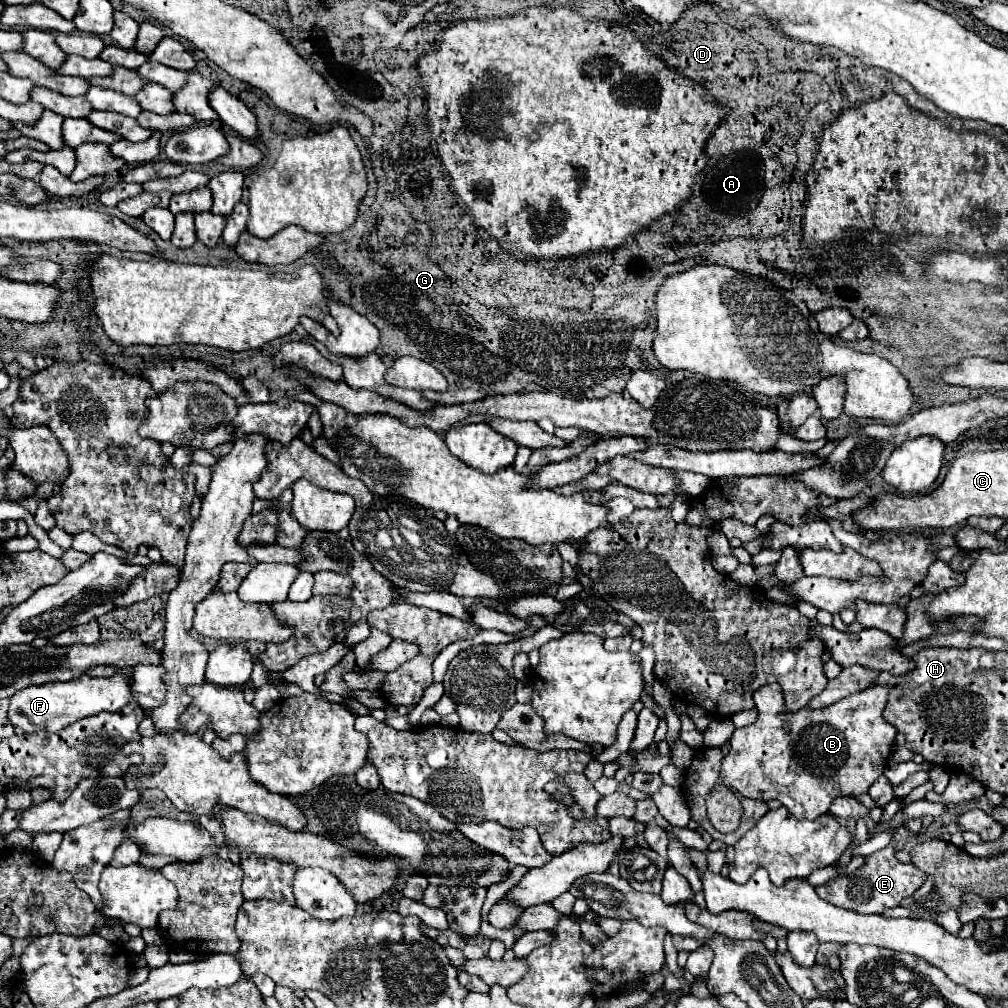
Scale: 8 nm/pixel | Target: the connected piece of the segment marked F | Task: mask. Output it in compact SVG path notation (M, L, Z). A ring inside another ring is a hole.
M115 674L111 678L81 676L71 682L47 682L43 686L27 686L19 690L19 694L11 698L7 714L11 724L19 726L23 732L59 732L79 718L87 718L99 712L117 712L127 706L127 702L137 702L145 712L151 712L163 704L151 696L135 694L135 690L131 690L131 676L127 674Z

